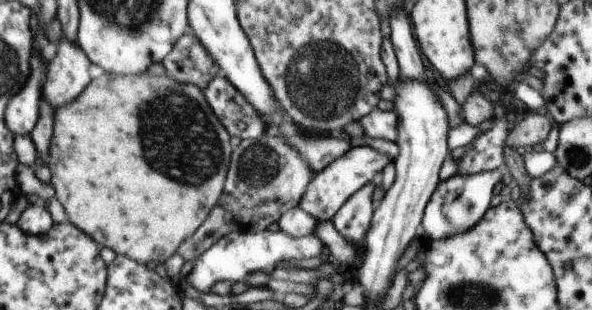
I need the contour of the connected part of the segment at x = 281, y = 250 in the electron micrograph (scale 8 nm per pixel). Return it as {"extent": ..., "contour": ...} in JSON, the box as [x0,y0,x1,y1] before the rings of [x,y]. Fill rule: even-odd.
{"extent":[178,230,325,293],"contour":[[[256,230],[252,233],[237,233],[234,231],[219,238],[210,249],[205,250],[196,258],[185,261],[178,275],[198,292],[210,293],[210,288],[216,282],[229,280],[233,283],[234,281],[243,280],[248,274],[256,271],[270,272],[276,262],[312,258],[313,256],[325,256],[325,251],[323,244],[312,235],[292,238],[280,230],[277,232],[276,230],[274,232]]]}

